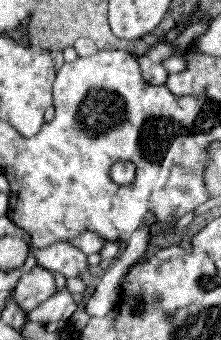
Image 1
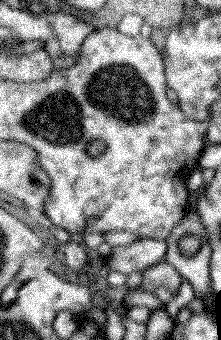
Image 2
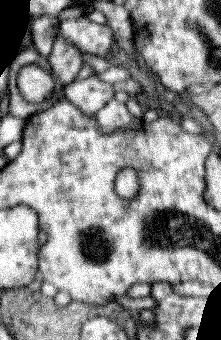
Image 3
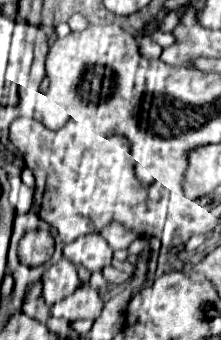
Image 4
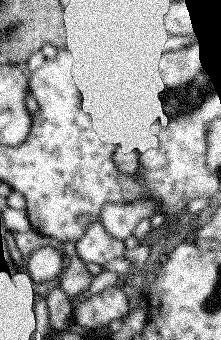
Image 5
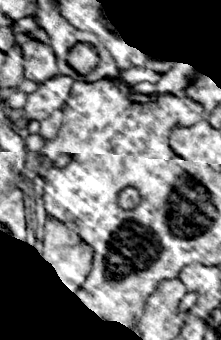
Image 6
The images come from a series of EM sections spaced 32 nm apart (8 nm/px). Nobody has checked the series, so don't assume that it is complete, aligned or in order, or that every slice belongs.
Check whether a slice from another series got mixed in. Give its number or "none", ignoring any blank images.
none

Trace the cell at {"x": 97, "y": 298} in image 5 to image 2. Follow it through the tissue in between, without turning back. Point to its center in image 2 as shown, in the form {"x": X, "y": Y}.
{"x": 138, "y": 298}

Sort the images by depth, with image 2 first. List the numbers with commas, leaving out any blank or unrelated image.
2, 6, 1, 4, 3, 5

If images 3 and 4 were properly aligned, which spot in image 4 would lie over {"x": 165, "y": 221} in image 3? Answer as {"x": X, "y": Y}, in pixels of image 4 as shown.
{"x": 160, "y": 123}

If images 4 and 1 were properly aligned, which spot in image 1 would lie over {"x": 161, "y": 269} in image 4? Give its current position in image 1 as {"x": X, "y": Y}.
{"x": 156, "y": 244}

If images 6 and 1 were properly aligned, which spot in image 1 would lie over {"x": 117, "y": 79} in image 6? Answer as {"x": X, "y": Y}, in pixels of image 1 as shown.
{"x": 10, "y": 212}

